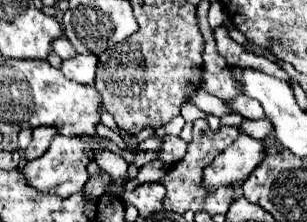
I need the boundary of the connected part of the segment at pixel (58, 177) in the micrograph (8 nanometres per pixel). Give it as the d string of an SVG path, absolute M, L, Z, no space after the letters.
M58 135L42 157L32 159L22 167L22 173L26 175L28 185L40 193L52 193L62 199L74 195L74 193L80 193L84 183L88 181L86 165L94 157L94 151L102 149L102 145L98 145L96 139L98 137L88 139L88 137L62 137L62 135Z

